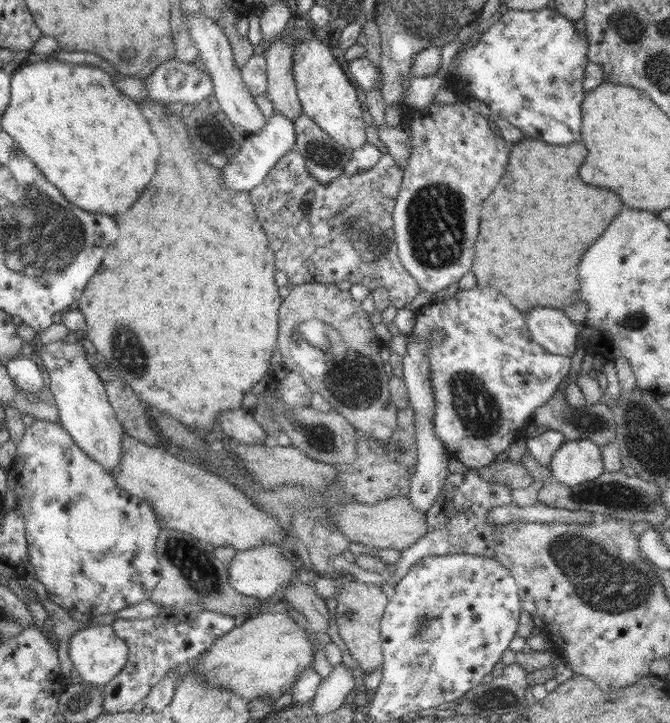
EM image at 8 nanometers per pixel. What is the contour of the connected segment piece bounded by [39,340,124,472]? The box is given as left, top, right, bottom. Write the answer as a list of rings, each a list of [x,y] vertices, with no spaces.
[[[58,340],[46,345],[42,345],[39,352],[44,366],[50,376],[50,392],[54,395],[56,408],[58,409],[58,424],[64,427],[64,430],[72,437],[81,450],[90,457],[90,459],[100,463],[108,472],[114,471],[122,459],[122,438],[123,428],[115,416],[112,405],[109,403],[106,389],[96,370],[88,363],[86,359],[87,352],[78,341],[76,343],[66,343]]]

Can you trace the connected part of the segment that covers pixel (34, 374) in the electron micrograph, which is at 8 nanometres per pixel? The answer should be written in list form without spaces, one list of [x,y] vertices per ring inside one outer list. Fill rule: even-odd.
[[[28,353],[5,361],[4,365],[19,390],[34,395],[38,395],[42,391],[42,386],[44,386],[42,371]]]

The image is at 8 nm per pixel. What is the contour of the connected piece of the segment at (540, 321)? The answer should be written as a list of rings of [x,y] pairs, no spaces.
[[[535,306],[523,314],[532,340],[552,354],[574,356],[579,332],[577,323],[572,322],[561,310],[546,306]]]

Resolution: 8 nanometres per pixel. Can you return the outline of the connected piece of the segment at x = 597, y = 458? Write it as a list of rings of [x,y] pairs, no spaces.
[[[587,439],[564,442],[548,468],[553,481],[570,488],[596,480],[605,472],[601,448]]]

